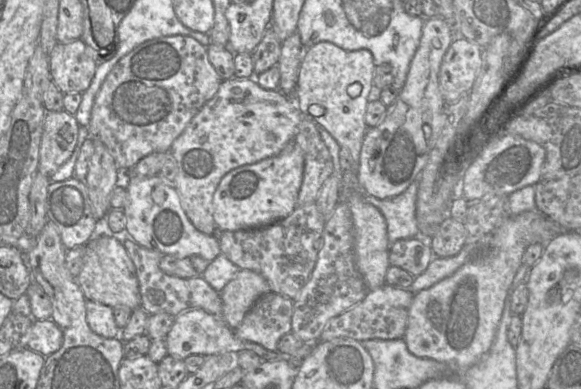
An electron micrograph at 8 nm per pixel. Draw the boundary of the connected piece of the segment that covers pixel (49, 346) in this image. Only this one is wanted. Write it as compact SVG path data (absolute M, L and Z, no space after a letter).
M52 319L34 320L27 347L44 357L58 351L62 346L62 330Z

